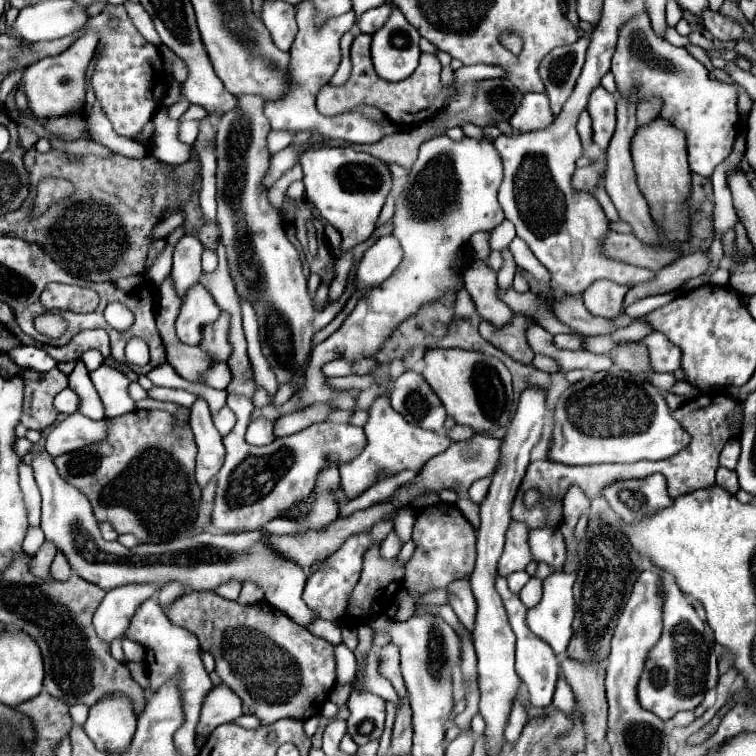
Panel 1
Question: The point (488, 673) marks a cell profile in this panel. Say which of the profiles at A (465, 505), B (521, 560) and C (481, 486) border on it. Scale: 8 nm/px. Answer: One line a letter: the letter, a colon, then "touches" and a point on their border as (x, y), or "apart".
A: touches (479, 517)
B: touches (503, 547)
C: touches (487, 491)

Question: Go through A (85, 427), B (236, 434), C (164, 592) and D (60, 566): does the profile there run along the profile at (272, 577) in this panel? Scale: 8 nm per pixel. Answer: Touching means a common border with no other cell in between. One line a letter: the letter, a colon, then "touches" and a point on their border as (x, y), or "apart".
A: touches (48, 453)
B: touches (224, 533)
C: touches (174, 581)
D: touches (67, 560)

